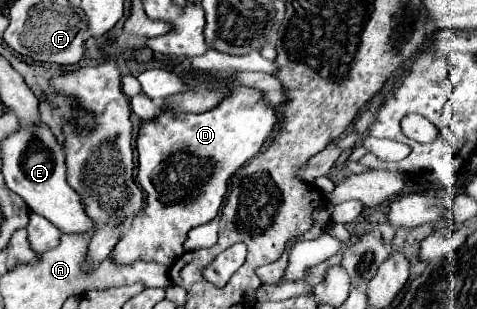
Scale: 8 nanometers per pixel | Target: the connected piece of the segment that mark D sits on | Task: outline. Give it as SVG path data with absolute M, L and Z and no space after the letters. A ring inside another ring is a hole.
M236 87L232 95L226 97L216 109L206 111L202 115L164 111L154 121L142 123L136 139L136 149L138 149L138 183L146 193L146 207L144 215L136 217L132 221L130 231L118 241L112 259L120 265L128 265L142 259L170 267L184 253L182 245L186 241L188 231L202 223L212 221L218 215L224 195L228 191L228 179L262 149L274 125L276 125L274 109L264 101L262 95L258 95L258 91L248 87Z

